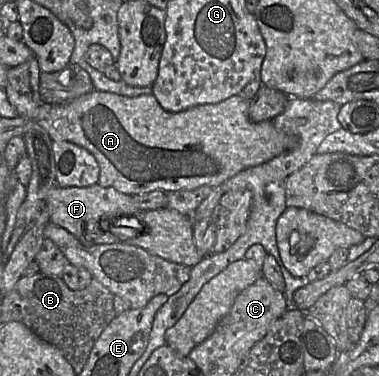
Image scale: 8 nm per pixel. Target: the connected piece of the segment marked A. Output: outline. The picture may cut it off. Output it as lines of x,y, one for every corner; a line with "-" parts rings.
95,89
88,94
63,104
42,103
42,105
36,109
36,123
47,131
52,140
69,141
88,150
96,158
99,164
100,173
98,184
102,187
112,187
115,190
130,196
149,193
156,190
173,192
178,190
192,190
200,186
210,186
211,188
214,188
220,186
239,172
268,162
297,146
297,138
295,136
288,136
283,131
277,130
273,125
272,120
254,122
249,116
249,100
250,99
244,99
239,96
232,96
218,103
197,105
187,110
173,113
164,110
152,93
142,94
136,97
126,97

